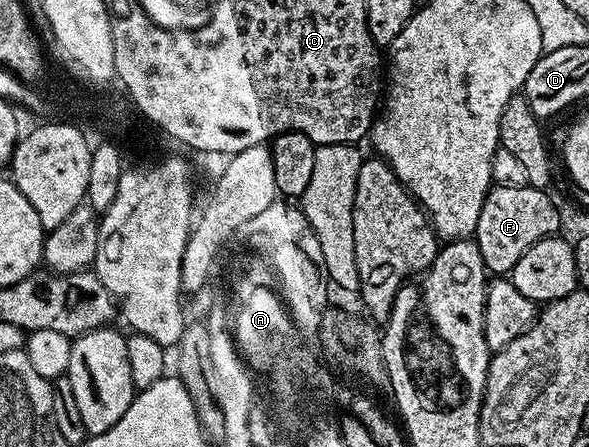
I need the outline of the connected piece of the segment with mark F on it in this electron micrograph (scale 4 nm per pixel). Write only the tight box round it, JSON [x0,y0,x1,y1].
[473,184,562,275]

